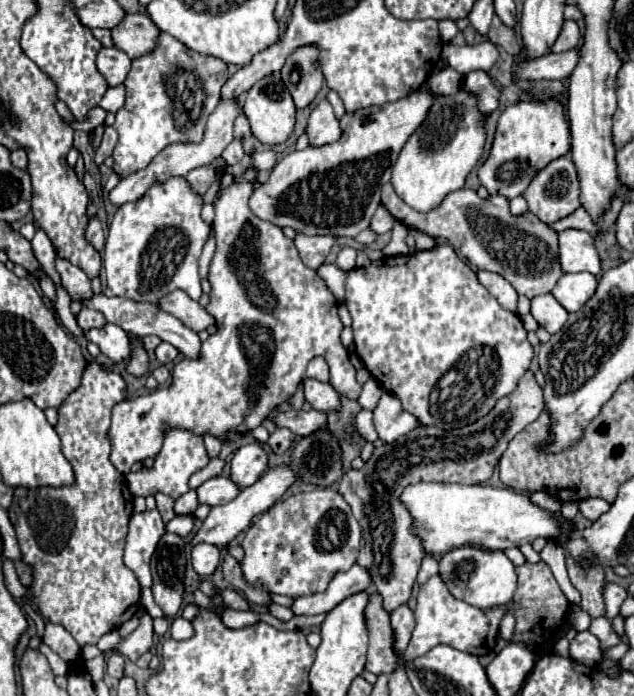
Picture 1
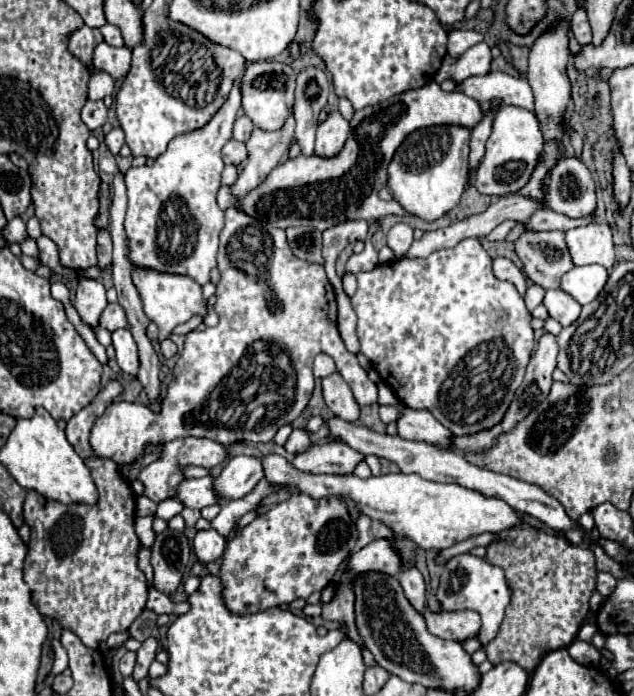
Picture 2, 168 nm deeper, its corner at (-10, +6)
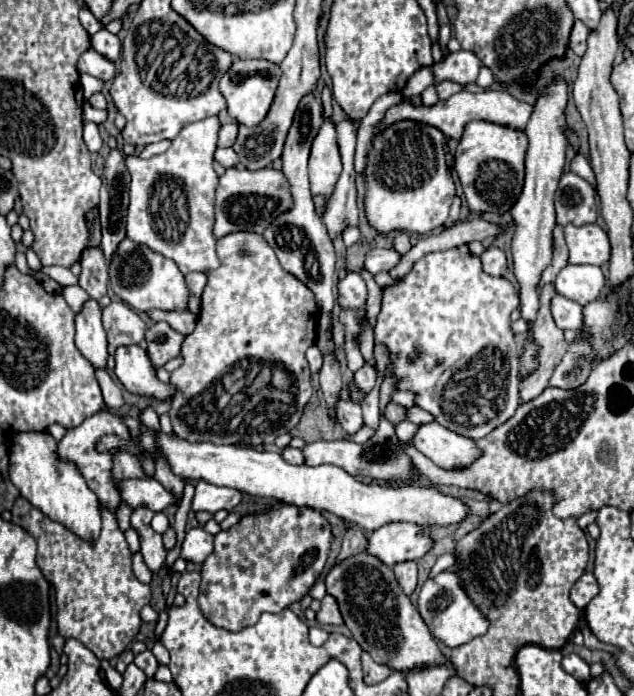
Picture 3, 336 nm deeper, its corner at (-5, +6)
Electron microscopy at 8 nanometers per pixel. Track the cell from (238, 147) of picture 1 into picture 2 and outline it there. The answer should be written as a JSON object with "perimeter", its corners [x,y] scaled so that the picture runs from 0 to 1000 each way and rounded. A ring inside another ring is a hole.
{"perimeter":[[[371,200],[358,203],[358,208],[352,211],[352,231],[364,234],[364,237],[377,237],[380,231],[390,228],[390,214],[386,205],[377,205]]]}

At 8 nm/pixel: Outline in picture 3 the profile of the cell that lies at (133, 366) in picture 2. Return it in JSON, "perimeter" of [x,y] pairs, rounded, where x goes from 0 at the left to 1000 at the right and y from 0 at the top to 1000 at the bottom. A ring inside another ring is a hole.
{"perimeter":[[[192,496],[180,507],[183,527],[180,536],[186,539],[189,550],[205,565],[221,568],[243,568],[246,573],[262,573],[274,568],[274,556],[265,550],[252,550],[240,530],[240,522],[230,504],[221,496]]]}

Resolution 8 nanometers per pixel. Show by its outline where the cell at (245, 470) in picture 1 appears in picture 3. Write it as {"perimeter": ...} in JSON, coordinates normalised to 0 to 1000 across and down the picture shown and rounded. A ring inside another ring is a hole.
{"perimeter":[[[312,691],[303,720],[303,734],[331,734],[331,737],[341,737],[347,731],[366,734],[379,720],[382,720],[379,703],[344,700],[325,691]]]}

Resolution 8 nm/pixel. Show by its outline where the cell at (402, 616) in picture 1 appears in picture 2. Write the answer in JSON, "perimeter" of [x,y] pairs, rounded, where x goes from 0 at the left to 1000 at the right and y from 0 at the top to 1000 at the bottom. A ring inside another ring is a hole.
{"perimeter":[[[658,815],[639,818],[639,820],[629,826],[629,838],[632,838],[632,843],[639,846],[639,855],[642,855],[645,866],[648,866],[661,881],[667,881],[667,878],[670,878],[670,835],[667,835],[667,826],[661,823],[661,818],[658,818]]]}

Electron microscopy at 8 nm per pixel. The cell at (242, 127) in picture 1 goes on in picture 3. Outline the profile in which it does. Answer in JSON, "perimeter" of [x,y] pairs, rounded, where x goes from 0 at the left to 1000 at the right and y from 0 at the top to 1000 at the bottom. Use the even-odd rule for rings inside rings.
{"perimeter":[[[360,177],[347,182],[347,200],[344,200],[344,211],[366,211],[369,203],[375,197],[375,177]]]}

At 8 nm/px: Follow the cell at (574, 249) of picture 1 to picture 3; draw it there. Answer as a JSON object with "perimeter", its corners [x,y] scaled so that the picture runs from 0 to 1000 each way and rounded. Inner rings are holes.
{"perimeter":[[[893,323],[890,326],[893,352],[899,358],[899,378],[927,378],[927,381],[953,381],[962,372],[962,349],[956,332],[934,323]]]}

